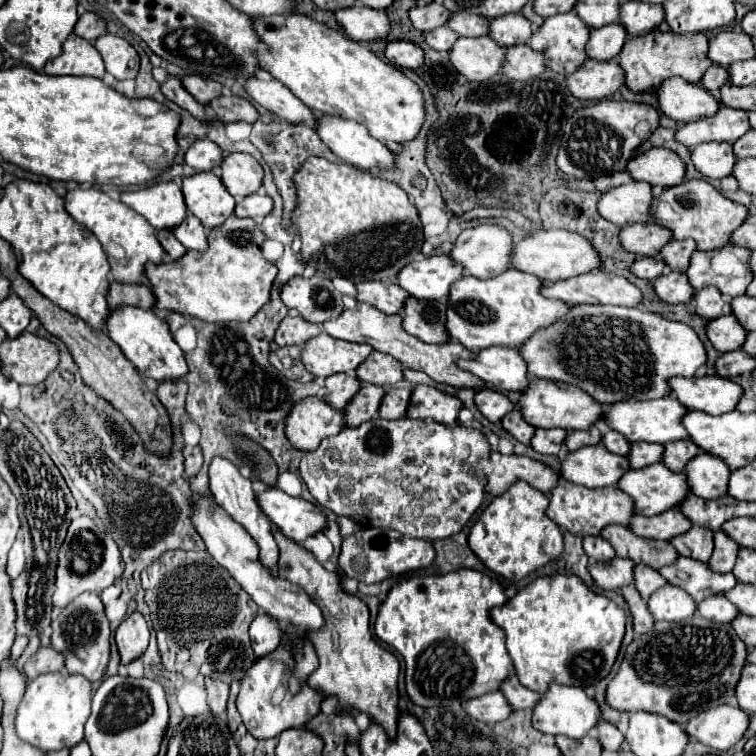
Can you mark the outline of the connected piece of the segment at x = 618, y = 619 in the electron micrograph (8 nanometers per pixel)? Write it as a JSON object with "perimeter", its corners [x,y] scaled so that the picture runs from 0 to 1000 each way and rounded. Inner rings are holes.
{"perimeter":[[[758,759],[710,765],[665,802],[647,807],[647,815],[671,839],[671,862],[687,902],[713,918],[729,902],[774,910],[798,899],[816,870],[829,817],[811,794],[787,786]]]}

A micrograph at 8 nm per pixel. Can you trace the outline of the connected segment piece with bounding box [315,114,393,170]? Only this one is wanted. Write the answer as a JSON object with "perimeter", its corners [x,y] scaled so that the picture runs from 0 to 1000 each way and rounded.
{"perimeter":[[[422,151],[417,175],[430,188],[430,193],[435,193],[440,204],[459,217],[480,225],[520,220],[520,201],[509,190],[496,185],[475,161]]]}

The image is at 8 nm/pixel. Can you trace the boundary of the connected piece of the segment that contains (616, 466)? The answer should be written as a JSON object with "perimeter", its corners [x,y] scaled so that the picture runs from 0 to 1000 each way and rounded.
{"perimeter":[[[790,587],[753,598],[742,608],[739,630],[750,638],[776,646],[798,646],[816,640],[829,622],[832,611],[827,603],[808,601],[795,587]]]}

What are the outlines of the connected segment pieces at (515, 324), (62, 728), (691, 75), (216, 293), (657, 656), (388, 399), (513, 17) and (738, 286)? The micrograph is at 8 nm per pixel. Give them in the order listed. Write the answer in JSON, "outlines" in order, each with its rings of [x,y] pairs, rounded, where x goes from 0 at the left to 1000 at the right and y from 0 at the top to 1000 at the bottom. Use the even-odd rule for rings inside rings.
{"outlines":[[[[681,354],[668,357],[665,362],[631,370],[626,365],[612,365],[599,376],[591,402],[591,439],[594,444],[607,447],[607,452],[631,468],[631,463],[647,458],[689,458],[708,437],[731,429],[745,415],[753,413],[753,405],[739,397],[724,397],[713,386],[716,370],[705,362],[687,360]]],[[[86,886],[57,892],[38,902],[36,915],[22,937],[20,966],[22,974],[57,995],[97,989],[110,979],[110,963],[120,944],[120,902],[112,894],[91,892]]],[[[861,42],[853,48],[843,50],[829,50],[824,66],[819,69],[819,85],[827,95],[827,114],[835,122],[853,122],[853,119],[866,119],[880,103],[898,101],[914,111],[922,111],[933,93],[943,85],[935,77],[935,63],[938,56],[930,45],[872,45]]],[[[306,286],[276,307],[276,328],[271,333],[247,331],[237,344],[194,349],[192,365],[205,392],[202,407],[237,413],[269,426],[335,421],[335,415],[356,399],[358,376],[366,365],[364,349],[345,339],[348,317],[345,302],[332,288]]],[[[922,812],[901,823],[866,823],[864,831],[827,857],[819,889],[806,902],[800,926],[819,942],[861,942],[906,958],[946,931],[967,931],[980,886],[988,878],[988,854],[967,825],[948,825]]],[[[517,513],[509,519],[509,526],[504,529],[501,537],[501,550],[509,556],[522,556],[533,553],[536,542],[541,537],[541,524],[544,519],[538,513]]],[[[671,19],[655,24],[647,34],[647,48],[660,56],[660,61],[681,61],[694,58],[702,50],[702,29],[689,19]]],[[[956,325],[954,331],[940,333],[917,333],[914,349],[909,354],[911,376],[919,384],[933,378],[946,378],[962,394],[985,389],[985,381],[996,370],[991,357],[993,331],[980,325]]]]}

